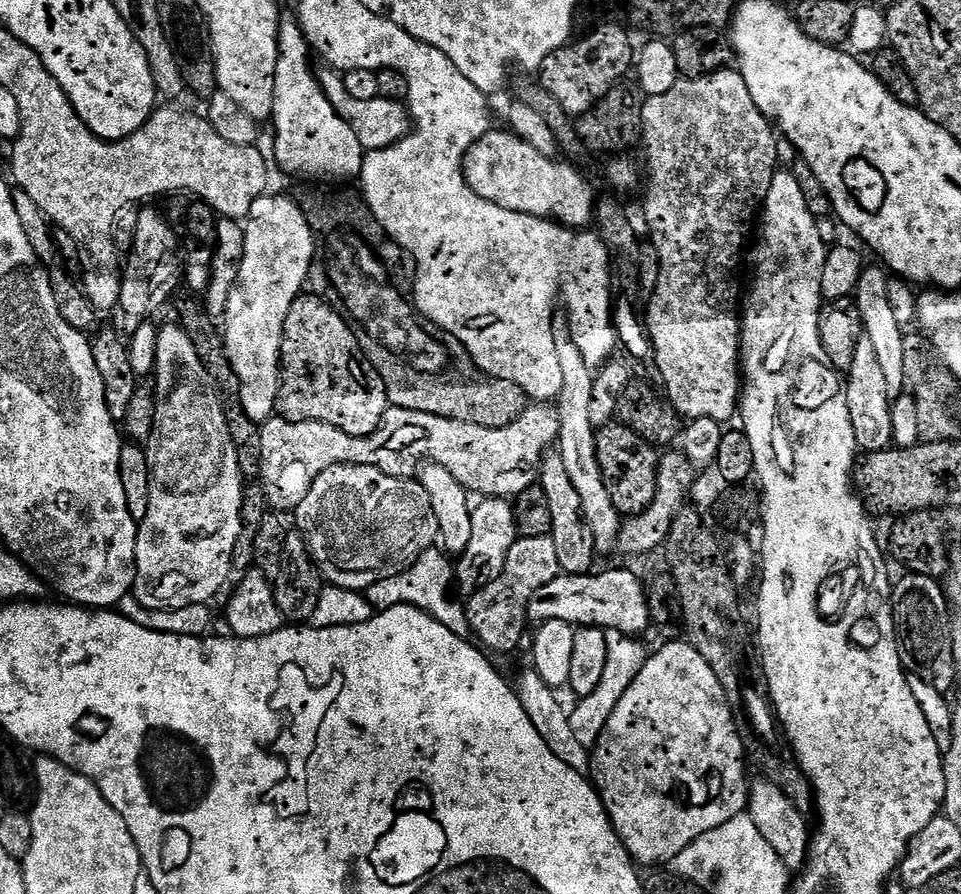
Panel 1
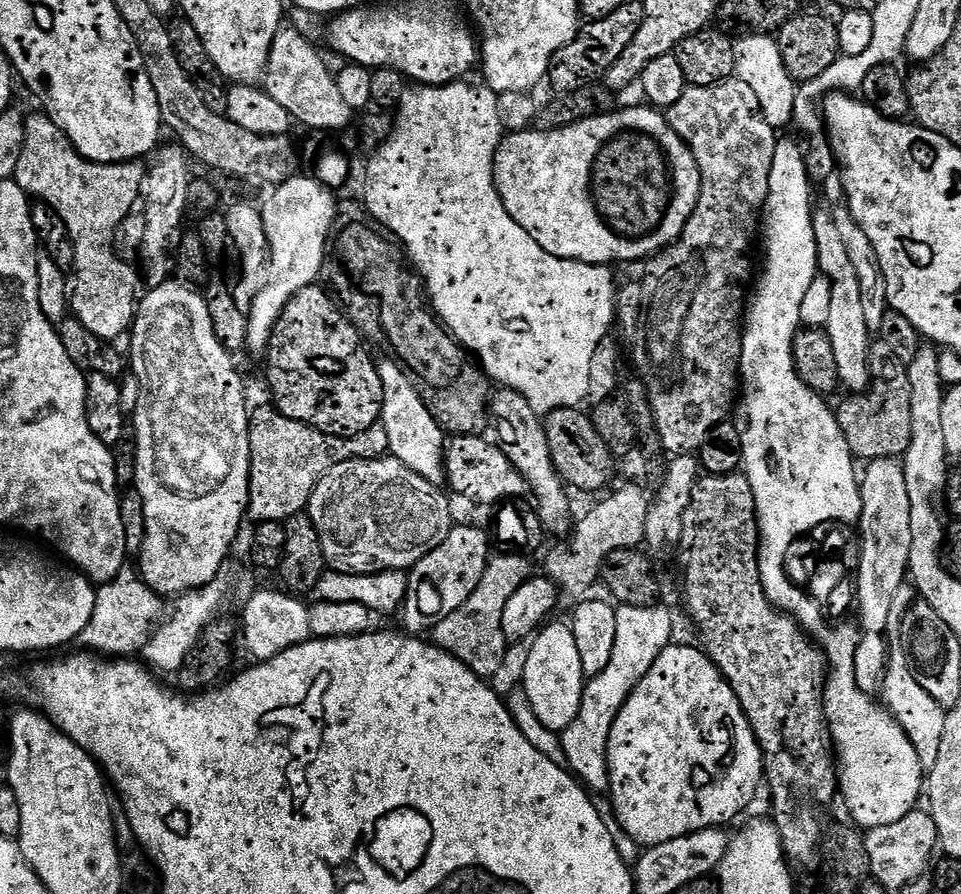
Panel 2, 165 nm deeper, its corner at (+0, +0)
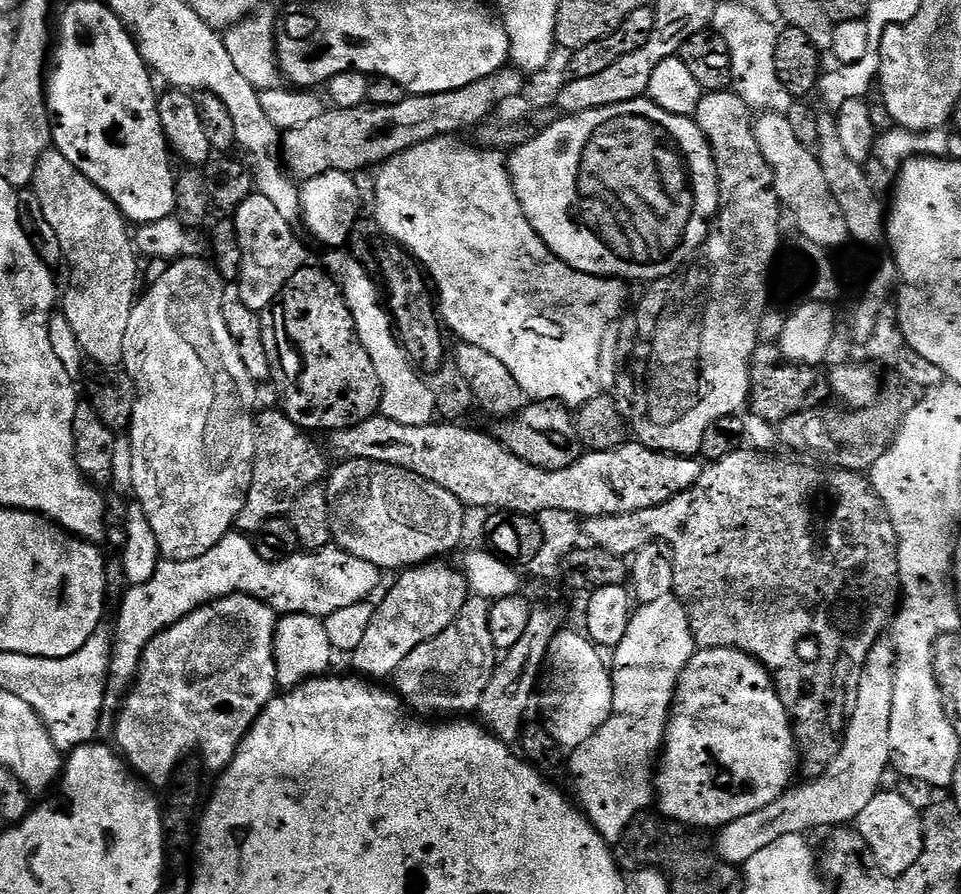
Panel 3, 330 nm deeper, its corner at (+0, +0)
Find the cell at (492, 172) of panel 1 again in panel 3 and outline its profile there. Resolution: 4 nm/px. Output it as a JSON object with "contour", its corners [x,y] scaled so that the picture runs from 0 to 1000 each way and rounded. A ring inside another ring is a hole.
{"contour":[[[673,110],[643,114],[639,119],[626,119],[622,123],[610,123],[596,130],[584,129],[576,136],[576,141],[572,141],[572,145],[560,150],[556,159],[547,159],[547,163],[536,167],[532,174],[528,180],[529,192],[533,197],[537,220],[552,253],[578,290],[589,293],[606,306],[631,309],[650,315],[657,313],[677,315],[700,308],[704,302],[711,301],[727,282],[749,233],[749,205],[745,198],[741,166],[737,162],[737,155],[730,150],[728,142],[724,140],[723,133],[697,128]]]}

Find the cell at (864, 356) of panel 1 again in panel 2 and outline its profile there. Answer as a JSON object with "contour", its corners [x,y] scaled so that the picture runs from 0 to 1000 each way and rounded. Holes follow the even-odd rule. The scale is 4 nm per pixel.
{"contour":[[[850,232],[845,238],[847,248],[847,266],[851,271],[852,303],[864,315],[864,356],[860,370],[864,384],[868,386],[868,406],[872,408],[872,423],[875,431],[887,441],[903,436],[907,427],[905,418],[905,391],[909,384],[908,372],[901,365],[901,355],[897,342],[897,320],[893,315],[893,306],[884,294],[884,283],[876,271],[876,262],[872,257],[869,240],[860,234]]]}

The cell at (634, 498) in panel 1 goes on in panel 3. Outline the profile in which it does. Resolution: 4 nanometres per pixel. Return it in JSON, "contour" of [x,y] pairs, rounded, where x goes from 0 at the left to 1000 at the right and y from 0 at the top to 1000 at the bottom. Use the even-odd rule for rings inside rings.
{"contour":[[[572,447],[549,450],[539,464],[521,469],[519,474],[520,480],[515,480],[514,483],[516,491],[529,506],[543,512],[543,517],[552,517],[552,521],[575,528],[593,521],[606,509],[606,498],[596,462],[586,452]]]}

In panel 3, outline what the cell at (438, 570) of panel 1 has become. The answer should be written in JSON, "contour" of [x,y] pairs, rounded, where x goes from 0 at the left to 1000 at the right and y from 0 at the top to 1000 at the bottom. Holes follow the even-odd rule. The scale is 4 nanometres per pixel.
{"contour":[[[242,593],[223,611],[223,615],[214,615],[206,624],[198,624],[194,629],[168,625],[160,638],[160,647],[156,651],[136,654],[124,672],[125,686],[121,689],[121,702],[117,714],[117,739],[112,746],[112,768],[108,772],[108,794],[104,799],[104,819],[116,820],[121,812],[121,798],[146,748],[146,737],[156,723],[156,718],[169,705],[181,700],[189,691],[194,691],[202,682],[212,676],[221,676],[232,667],[242,667],[246,662],[253,667],[268,669],[274,676],[280,676],[288,687],[323,687],[334,691],[348,687],[348,682],[356,682],[360,678],[380,674],[383,666],[395,653],[396,636],[385,629],[377,629],[377,624],[364,622],[360,615],[342,611],[330,617],[309,616],[307,622],[293,629],[277,629],[277,624],[268,624],[266,610],[257,598]]]}

